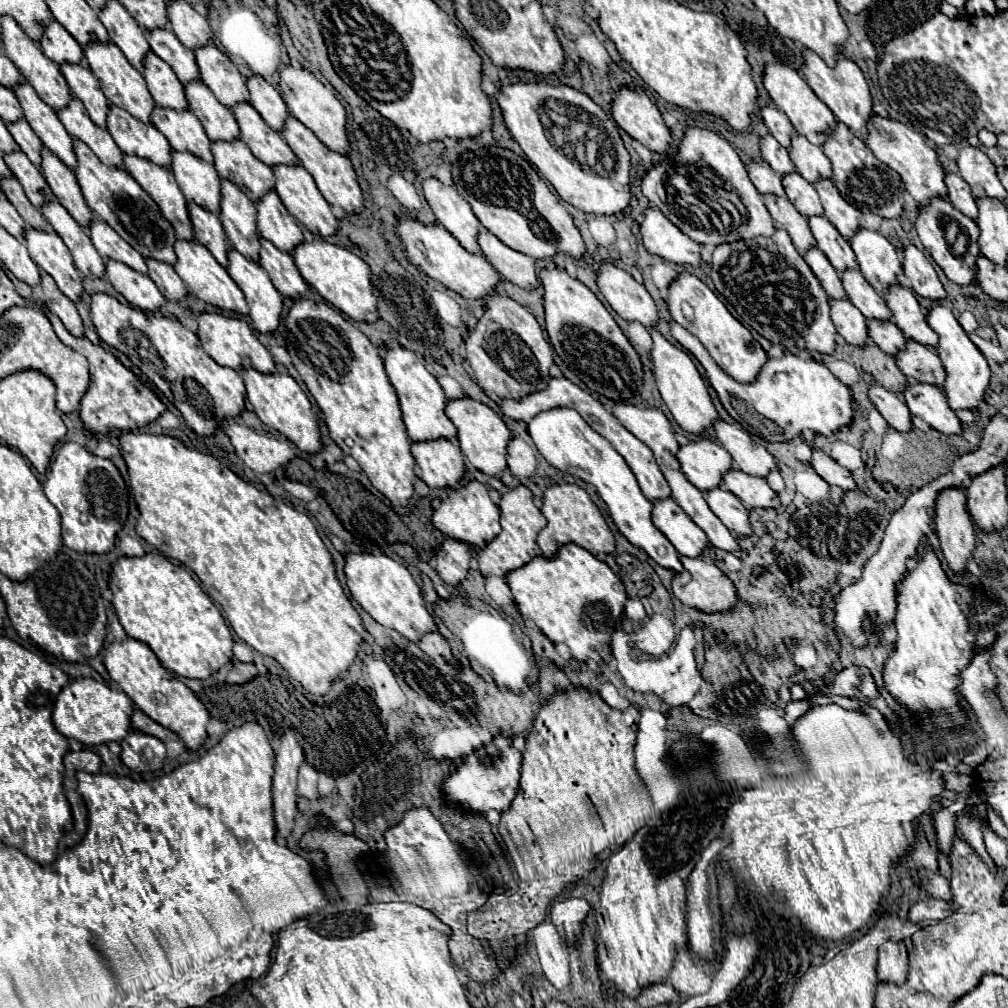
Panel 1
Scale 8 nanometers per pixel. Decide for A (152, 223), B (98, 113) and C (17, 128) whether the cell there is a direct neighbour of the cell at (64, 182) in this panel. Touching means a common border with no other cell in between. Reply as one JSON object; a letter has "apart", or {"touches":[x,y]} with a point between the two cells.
{"A":{"touches":[83,194]},"B":"apart","C":{"touches":[41,157]}}

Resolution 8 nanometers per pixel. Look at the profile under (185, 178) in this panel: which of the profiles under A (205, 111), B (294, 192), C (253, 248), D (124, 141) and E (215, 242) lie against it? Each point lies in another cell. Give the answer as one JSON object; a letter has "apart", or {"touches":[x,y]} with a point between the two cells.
{"A":"apart","B":"apart","C":{"touches":[220,197]},"D":{"touches":[171,159]},"E":{"touches":[203,208]}}

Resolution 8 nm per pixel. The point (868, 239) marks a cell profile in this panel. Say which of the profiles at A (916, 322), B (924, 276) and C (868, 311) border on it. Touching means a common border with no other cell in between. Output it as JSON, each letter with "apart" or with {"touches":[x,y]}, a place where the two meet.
{"A":{"touches":[889,288]},"B":{"touches":[901,262]},"C":{"touches":[868,283]}}

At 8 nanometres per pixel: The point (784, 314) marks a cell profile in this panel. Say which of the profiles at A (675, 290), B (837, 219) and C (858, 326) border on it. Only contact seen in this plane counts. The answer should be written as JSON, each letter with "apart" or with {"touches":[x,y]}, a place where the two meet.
{"A":{"touches":[741,322]},"B":"apart","C":{"touches":[831,319]}}

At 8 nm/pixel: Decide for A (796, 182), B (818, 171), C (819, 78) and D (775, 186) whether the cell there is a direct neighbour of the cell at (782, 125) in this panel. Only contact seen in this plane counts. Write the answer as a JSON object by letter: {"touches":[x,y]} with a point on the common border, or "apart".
{"A":"apart","B":{"touches":[790,140]},"C":"apart","D":"apart"}

